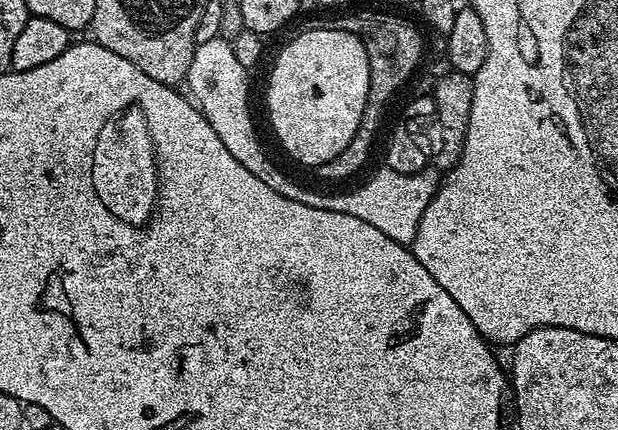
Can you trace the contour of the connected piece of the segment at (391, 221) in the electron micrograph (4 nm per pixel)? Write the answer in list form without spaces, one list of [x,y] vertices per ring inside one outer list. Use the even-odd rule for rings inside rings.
[[[431,164],[424,167],[422,172],[414,174],[401,174],[387,166],[380,168],[372,178],[352,190],[338,194],[324,192],[320,197],[320,209],[324,212],[345,213],[348,217],[359,218],[362,222],[367,222],[382,231],[382,234],[392,241],[405,246],[411,245],[426,206],[433,200],[442,183],[441,171]]]

